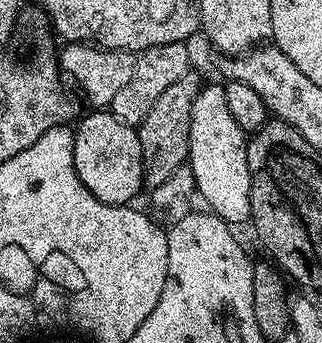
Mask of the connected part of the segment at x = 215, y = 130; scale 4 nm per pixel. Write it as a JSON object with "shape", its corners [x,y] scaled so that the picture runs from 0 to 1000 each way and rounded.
{"shape":[[[637,239],[602,292],[593,327],[578,475],[602,504],[618,577],[634,577],[630,601],[711,656],[767,653],[783,636],[770,411],[773,397],[714,332],[696,251],[680,239]]]}

